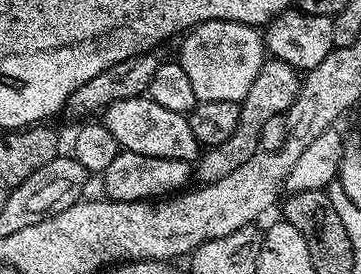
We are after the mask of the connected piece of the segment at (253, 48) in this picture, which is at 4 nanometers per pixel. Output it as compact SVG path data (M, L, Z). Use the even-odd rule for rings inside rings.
M207 21L187 30L182 40L178 60L194 86L197 102L243 101L246 91L250 91L250 83L254 83L254 75L258 75L266 60L264 38L255 25Z

